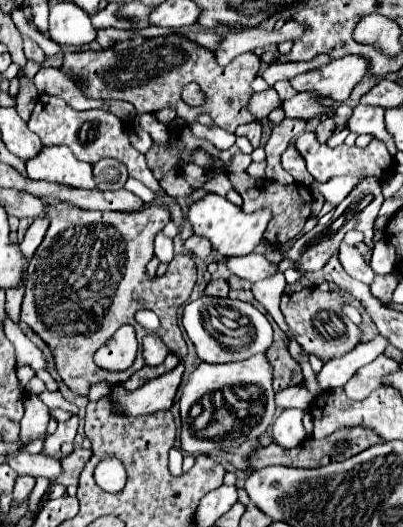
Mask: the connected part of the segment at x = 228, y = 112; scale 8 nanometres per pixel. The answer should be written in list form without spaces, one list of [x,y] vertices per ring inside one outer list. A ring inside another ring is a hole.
[[[172,35],[172,37],[152,37],[144,45],[124,53],[116,53],[112,49],[66,53],[60,69],[64,73],[72,73],[72,79],[82,89],[84,97],[122,99],[132,103],[138,113],[150,113],[162,107],[176,107],[178,117],[182,117],[186,125],[196,123],[198,115],[210,115],[218,127],[230,133],[234,133],[238,125],[256,121],[256,117],[248,111],[248,101],[252,97],[250,83],[256,79],[260,69],[260,59],[256,53],[240,55],[228,67],[220,67],[214,59],[214,53],[192,41]],[[192,81],[198,83],[208,97],[206,105],[196,109],[188,107],[180,99],[182,87]]]

